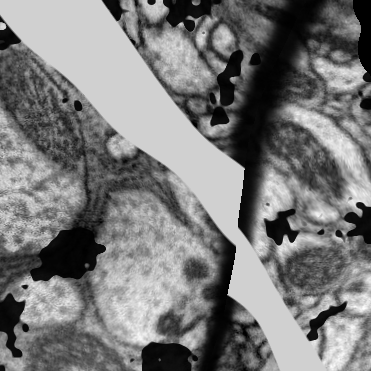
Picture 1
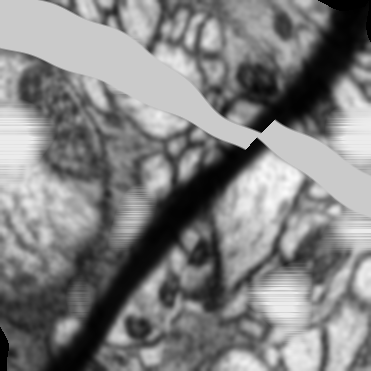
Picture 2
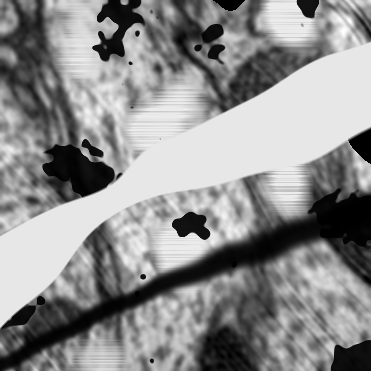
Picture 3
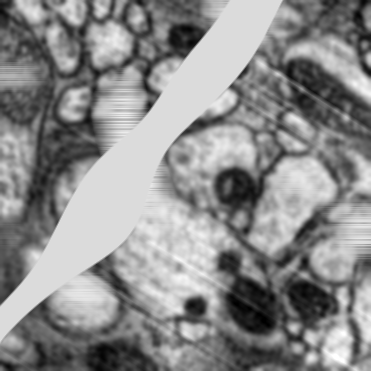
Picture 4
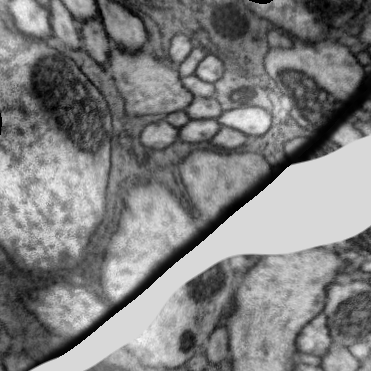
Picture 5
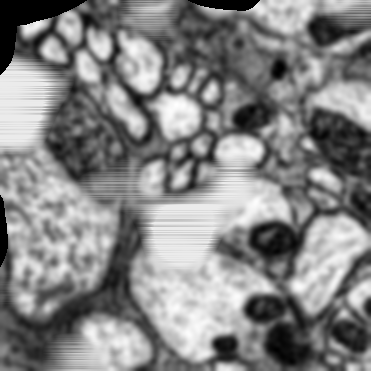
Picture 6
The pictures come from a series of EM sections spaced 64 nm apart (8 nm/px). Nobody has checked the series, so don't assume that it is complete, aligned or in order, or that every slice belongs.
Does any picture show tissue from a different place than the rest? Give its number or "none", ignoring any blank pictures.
3

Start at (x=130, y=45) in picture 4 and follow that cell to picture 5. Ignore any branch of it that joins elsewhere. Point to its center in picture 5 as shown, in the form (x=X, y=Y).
(x=150, y=84)

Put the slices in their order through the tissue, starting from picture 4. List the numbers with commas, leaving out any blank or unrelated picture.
4, 6, 2, 1, 5

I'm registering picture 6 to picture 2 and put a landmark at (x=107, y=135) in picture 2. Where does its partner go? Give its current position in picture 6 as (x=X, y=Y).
(x=129, y=139)

